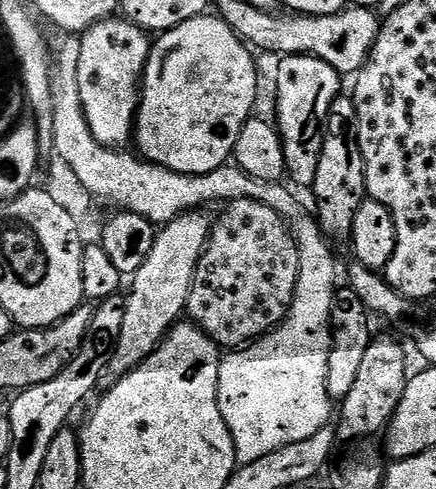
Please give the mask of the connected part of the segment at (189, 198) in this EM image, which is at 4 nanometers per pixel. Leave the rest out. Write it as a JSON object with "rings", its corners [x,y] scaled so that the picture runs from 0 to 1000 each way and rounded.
{"rings":[[[161,72],[151,86],[128,100],[128,131],[122,135],[122,166],[117,170],[119,202],[126,211],[122,237],[122,274],[126,278],[124,307],[165,342],[167,354],[183,366],[193,382],[216,407],[227,413],[255,411],[271,419],[273,429],[310,436],[339,448],[358,464],[383,460],[424,436],[461,429],[463,419],[482,419],[489,411],[525,415],[550,407],[587,407],[624,431],[647,442],[665,462],[665,472],[679,489],[679,505],[688,513],[688,562],[679,579],[679,603],[661,644],[638,665],[589,697],[534,718],[521,720],[500,740],[500,830],[505,849],[523,873],[537,900],[537,939],[548,953],[587,947],[587,939],[606,939],[606,930],[624,930],[642,914],[661,914],[670,906],[688,906],[688,898],[706,898],[725,890],[725,881],[750,875],[761,822],[752,808],[748,777],[752,775],[752,726],[761,710],[757,683],[757,638],[766,626],[766,603],[780,589],[775,577],[775,534],[766,528],[759,495],[739,476],[729,446],[683,413],[677,389],[647,370],[599,370],[578,366],[544,333],[505,333],[495,350],[475,354],[415,354],[385,342],[367,342],[346,329],[328,325],[298,309],[252,305],[229,294],[220,276],[211,276],[211,260],[202,260],[202,243],[188,225],[183,202],[183,88],[186,74]]]}

